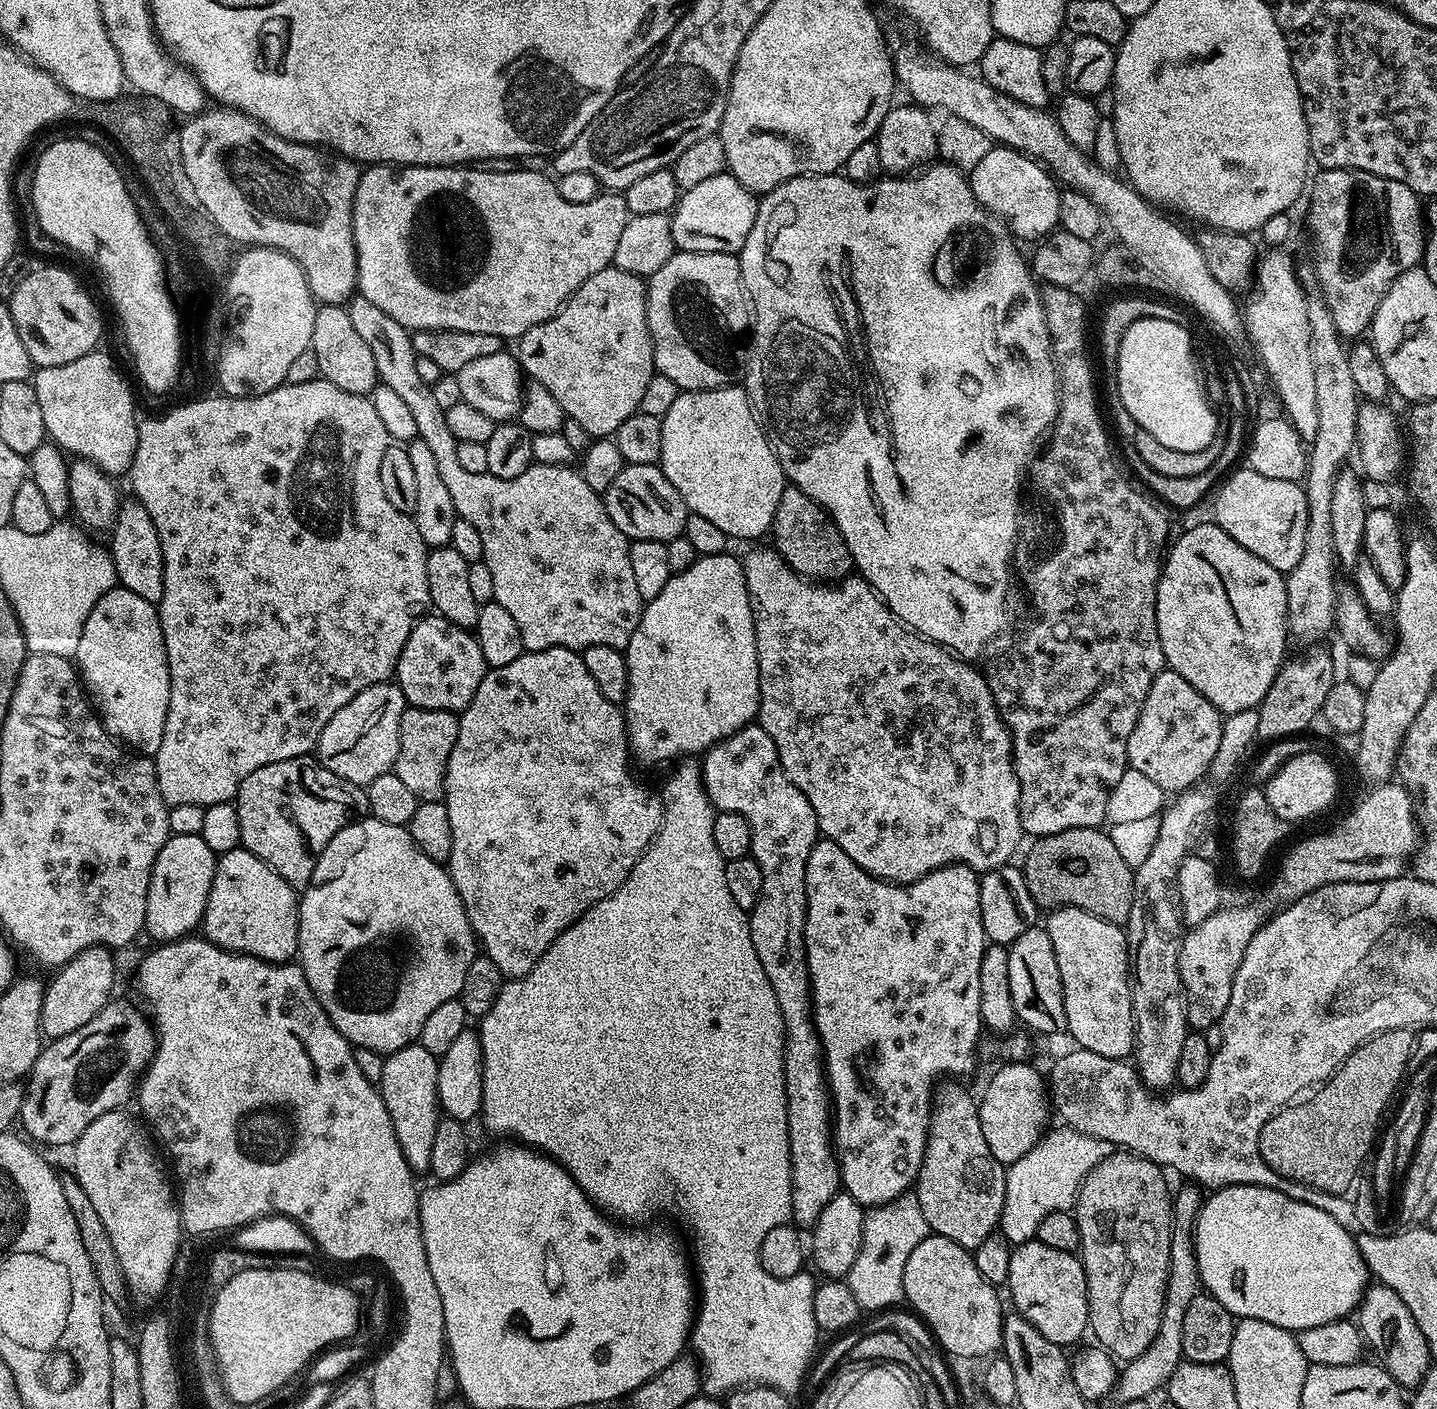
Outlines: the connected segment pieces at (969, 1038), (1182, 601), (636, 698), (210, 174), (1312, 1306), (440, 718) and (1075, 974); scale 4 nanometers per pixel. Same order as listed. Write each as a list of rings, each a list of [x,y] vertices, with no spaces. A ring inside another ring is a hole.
[[[820,838],[810,850],[810,858],[806,858],[806,898],[808,913],[804,941],[812,983],[812,1015],[824,1047],[824,1070],[828,1074],[828,1090],[834,1109],[832,1146],[836,1149],[836,1165],[840,1168],[843,1191],[849,1192],[865,1209],[876,1208],[880,1204],[897,1200],[916,1183],[916,1176],[924,1161],[928,1127],[932,1121],[934,1089],[945,1078],[964,1078],[960,1076],[976,1068],[976,1043],[982,1033],[978,973],[986,947],[980,913],[980,876],[965,864],[948,864],[909,884],[889,884],[887,880],[878,880],[862,870],[862,866],[858,866],[858,862],[854,862],[854,858],[842,850],[842,846]]]
[[[1214,522],[1196,524],[1171,541],[1160,569],[1156,591],[1156,625],[1162,642],[1165,665],[1182,674],[1202,698],[1209,700],[1221,714],[1259,709],[1266,690],[1285,663],[1284,647],[1290,641],[1285,573],[1238,546],[1226,530]]]
[[[731,551],[697,556],[690,570],[673,572],[672,577],[662,586],[658,598],[647,601],[644,612],[640,615],[638,626],[630,638],[624,652],[628,667],[628,696],[622,705],[624,721],[628,727],[628,747],[631,755],[636,756],[644,764],[660,764],[663,760],[675,761],[677,758],[703,754],[716,745],[719,740],[733,736],[757,719],[760,710],[760,671],[758,670],[758,650],[756,649],[756,635],[754,634],[754,618],[750,610],[750,594],[746,590],[746,574],[741,557],[732,556]]]
[[[216,106],[213,112],[205,110],[183,123],[178,128],[182,165],[207,219],[237,245],[277,248],[294,258],[304,272],[313,300],[321,305],[347,305],[357,291],[352,199],[358,190],[361,165],[317,145],[282,138],[236,108]]]
[[[1235,1184],[1229,1188],[1215,1189],[1203,1201],[1196,1218],[1196,1253],[1200,1279],[1207,1295],[1218,1298],[1218,1302],[1226,1306],[1226,1310],[1232,1317],[1242,1320],[1258,1318],[1262,1322],[1270,1322],[1274,1326],[1287,1328],[1293,1334],[1297,1334],[1304,1328],[1322,1326],[1324,1323],[1334,1323],[1335,1320],[1351,1317],[1359,1309],[1360,1299],[1364,1297],[1364,1290],[1370,1283],[1370,1273],[1356,1244],[1356,1236],[1339,1225],[1333,1216],[1326,1214],[1326,1211],[1318,1210],[1318,1207],[1314,1205],[1308,1205],[1305,1200],[1296,1200],[1292,1196],[1282,1194],[1276,1188]]]
[[[405,707],[394,771],[398,778],[402,778],[402,783],[410,789],[410,794],[416,796],[417,801],[443,800],[446,766],[450,750],[454,750],[454,742],[458,738],[459,725],[457,713]]]
[[[1057,906],[1047,913],[1048,921],[1046,927],[1050,934],[1050,943],[1054,946],[1054,959],[1058,961],[1058,974],[1062,978],[1062,994],[1064,995],[1064,1005],[1066,1006],[1066,1022],[1068,1023],[1067,1035],[1072,1035],[1079,1047],[1090,1050],[1094,1054],[1102,1054],[1102,1058],[1114,1058],[1123,1060],[1131,1057],[1134,1052],[1134,1041],[1136,1039],[1136,1019],[1132,1009],[1132,980],[1130,979],[1130,957],[1128,955],[1128,938],[1125,929],[1118,924],[1111,924],[1094,914],[1090,914],[1081,908],[1070,908],[1067,906]]]

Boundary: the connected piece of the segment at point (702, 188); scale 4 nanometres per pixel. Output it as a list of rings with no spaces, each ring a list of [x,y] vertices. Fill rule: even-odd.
[[[731,174],[709,178],[699,186],[683,189],[671,213],[672,233],[681,252],[739,253],[756,221],[758,200]]]

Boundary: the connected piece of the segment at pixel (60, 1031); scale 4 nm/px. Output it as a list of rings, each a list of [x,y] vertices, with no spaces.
[[[87,948],[82,950],[70,962],[66,962],[55,973],[51,981],[47,981],[42,998],[42,1014],[40,1015],[40,1031],[49,1041],[62,1038],[66,1034],[74,1034],[78,1026],[86,1026],[94,1014],[98,1014],[113,999],[112,987],[116,984],[116,960],[107,948]]]

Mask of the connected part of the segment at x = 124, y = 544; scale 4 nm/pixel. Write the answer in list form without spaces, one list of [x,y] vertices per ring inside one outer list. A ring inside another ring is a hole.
[[[134,498],[125,499],[116,511],[116,521],[110,529],[111,536],[110,551],[119,587],[130,590],[130,594],[138,594],[138,598],[146,598],[146,602],[159,605],[164,593],[162,542],[158,542],[158,530],[154,530],[154,521],[146,506]]]

